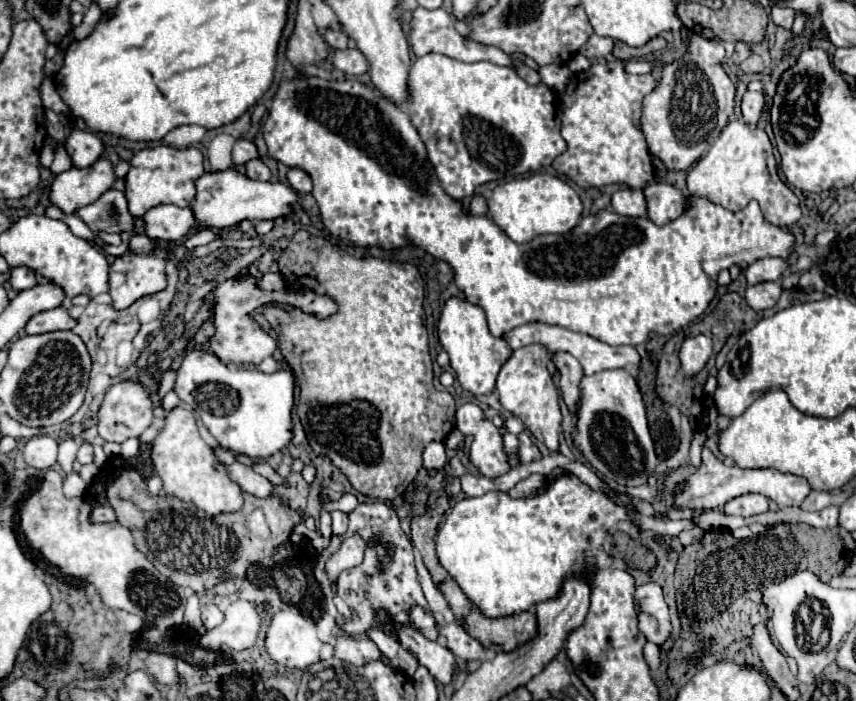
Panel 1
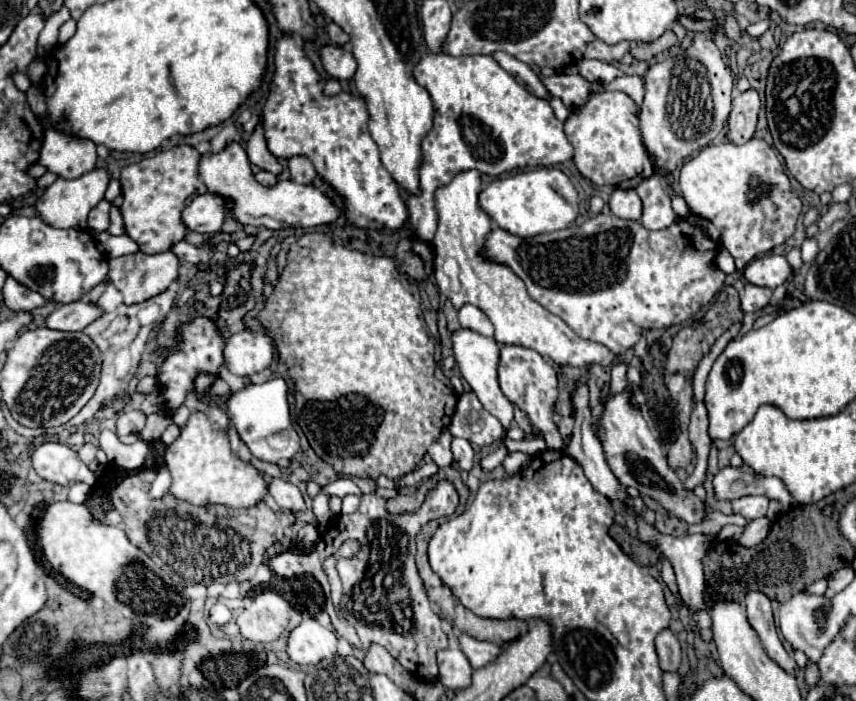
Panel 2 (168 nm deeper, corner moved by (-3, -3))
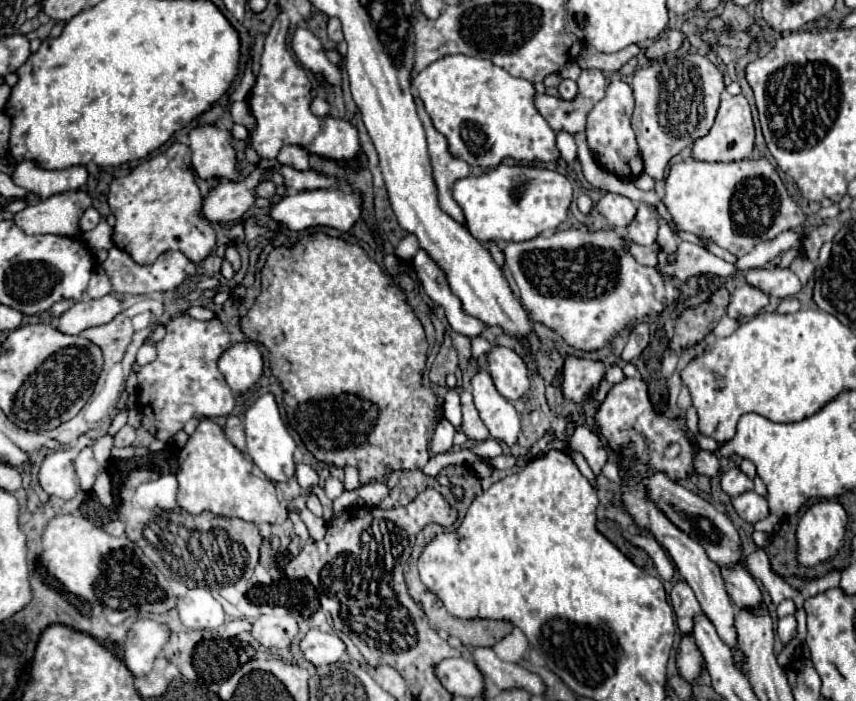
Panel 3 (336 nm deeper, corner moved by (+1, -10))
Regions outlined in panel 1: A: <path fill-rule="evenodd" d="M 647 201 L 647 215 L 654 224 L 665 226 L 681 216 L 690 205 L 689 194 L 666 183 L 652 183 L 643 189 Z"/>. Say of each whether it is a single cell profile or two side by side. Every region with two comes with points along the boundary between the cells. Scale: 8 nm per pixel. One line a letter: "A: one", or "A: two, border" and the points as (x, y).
A: one

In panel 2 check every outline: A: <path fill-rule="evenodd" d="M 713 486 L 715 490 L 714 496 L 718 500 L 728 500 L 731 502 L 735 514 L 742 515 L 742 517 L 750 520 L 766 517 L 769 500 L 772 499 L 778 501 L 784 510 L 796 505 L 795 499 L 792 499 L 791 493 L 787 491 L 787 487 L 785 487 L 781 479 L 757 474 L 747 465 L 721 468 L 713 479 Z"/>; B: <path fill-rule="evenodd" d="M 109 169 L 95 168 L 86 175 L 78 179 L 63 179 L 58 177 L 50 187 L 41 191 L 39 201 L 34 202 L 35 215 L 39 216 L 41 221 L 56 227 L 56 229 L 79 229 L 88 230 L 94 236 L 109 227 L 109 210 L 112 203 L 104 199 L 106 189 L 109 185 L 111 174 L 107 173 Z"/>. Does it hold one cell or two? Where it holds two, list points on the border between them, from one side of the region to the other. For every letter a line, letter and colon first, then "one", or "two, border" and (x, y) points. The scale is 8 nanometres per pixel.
A: two, border (769, 499), (763, 494), (747, 494), (733, 498), (730, 501)
B: two, border (103, 199), (87, 214), (88, 229)

